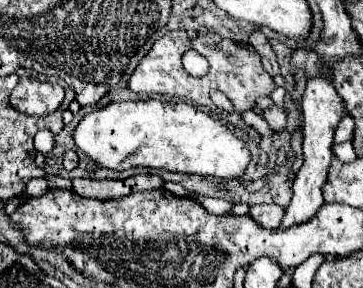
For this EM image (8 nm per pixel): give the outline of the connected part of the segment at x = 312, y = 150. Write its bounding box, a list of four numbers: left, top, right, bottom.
[281,76,347,228]

